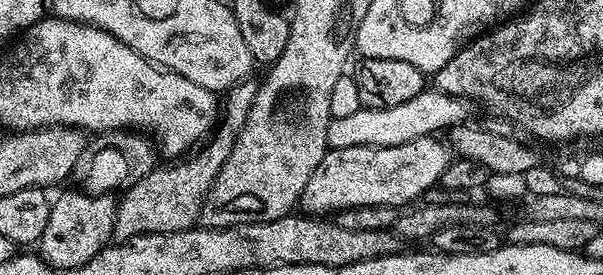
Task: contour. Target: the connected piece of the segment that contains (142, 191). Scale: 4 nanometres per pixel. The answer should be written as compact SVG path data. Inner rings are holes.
M252 81L236 84L227 92L224 120L221 123L219 120L207 142L197 146L193 155L188 155L169 167L157 165L150 173L146 173L146 177L142 177L142 181L119 196L112 229L113 240L123 241L146 233L174 233L197 226L203 202L235 147L240 130L247 121L248 111L254 103L257 88L257 84L252 84Z

